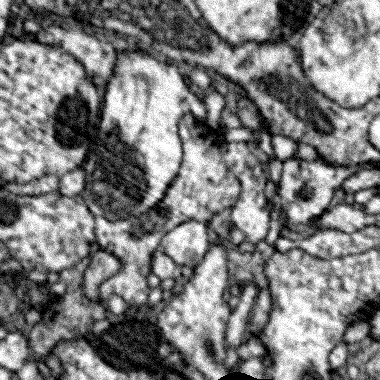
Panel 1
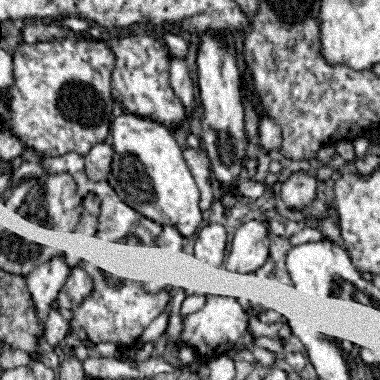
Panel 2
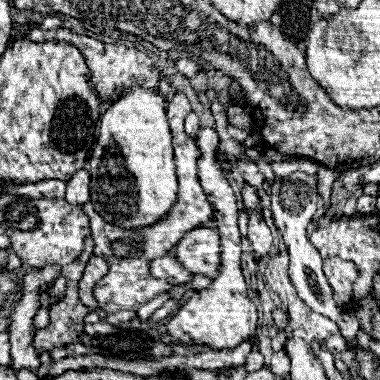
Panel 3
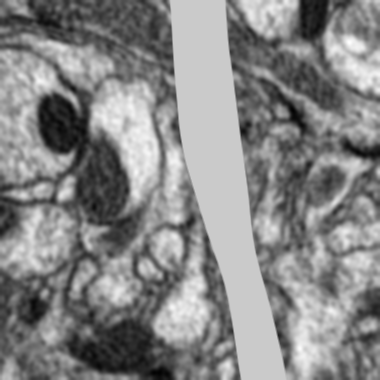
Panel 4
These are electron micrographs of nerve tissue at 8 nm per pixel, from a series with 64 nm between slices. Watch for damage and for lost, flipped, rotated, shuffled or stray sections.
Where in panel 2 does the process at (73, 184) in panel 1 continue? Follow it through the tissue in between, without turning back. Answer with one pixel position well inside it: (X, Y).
(97, 165)

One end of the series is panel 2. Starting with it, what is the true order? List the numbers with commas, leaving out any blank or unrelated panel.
2, 3, 4, 1

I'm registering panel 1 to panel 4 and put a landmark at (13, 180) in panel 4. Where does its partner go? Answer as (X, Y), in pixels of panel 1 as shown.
(18, 173)

